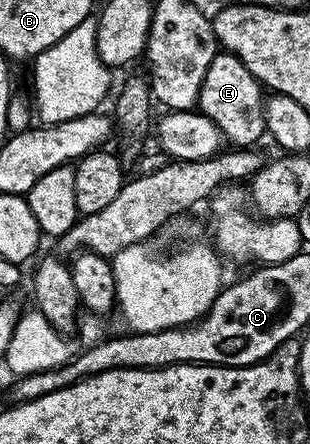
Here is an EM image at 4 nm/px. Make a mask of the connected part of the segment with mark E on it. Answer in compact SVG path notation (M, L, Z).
M226 50L213 58L201 86L197 108L219 127L224 141L236 149L250 149L267 132L265 89L236 56Z

